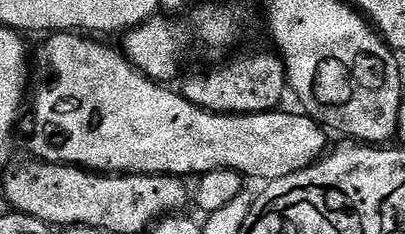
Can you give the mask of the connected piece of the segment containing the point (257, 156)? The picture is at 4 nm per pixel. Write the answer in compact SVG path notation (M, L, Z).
M55 32L50 35L51 38L39 50L39 55L34 55L33 66L39 69L39 87L34 87L33 98L35 94L35 131L31 134L31 150L36 159L44 162L57 162L69 166L81 166L92 172L106 172L109 174L173 174L176 176L198 176L208 174L214 170L235 170L238 174L251 178L263 178L270 180L289 176L293 172L301 172L309 168L323 157L328 149L328 135L321 129L320 123L306 113L299 114L279 114L278 109L267 111L266 114L214 114L208 110L203 110L200 106L195 106L184 98L178 89L170 90L170 85L156 82L154 78L149 78L142 74L122 49L106 46L106 41L96 40L91 36L84 36L79 32Z

